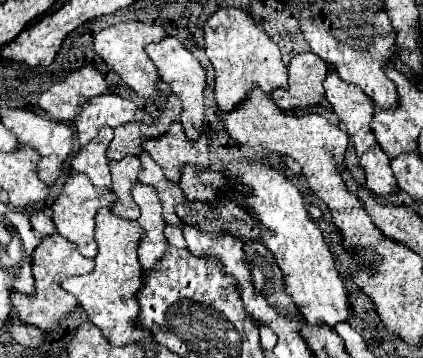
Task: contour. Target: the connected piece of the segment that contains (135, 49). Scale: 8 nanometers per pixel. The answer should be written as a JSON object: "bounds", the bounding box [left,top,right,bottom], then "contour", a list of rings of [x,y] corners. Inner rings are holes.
{"bounds":[93,22,167,98],"contour":[[[121,22],[121,24],[113,24],[109,28],[103,28],[101,32],[95,34],[93,40],[93,48],[95,52],[103,58],[103,62],[119,74],[119,78],[131,86],[139,96],[143,98],[155,98],[157,92],[157,84],[159,84],[159,74],[157,68],[153,66],[151,58],[145,52],[145,46],[151,42],[159,42],[161,38],[165,38],[167,32],[157,26],[157,24],[145,24],[145,22]]]}

